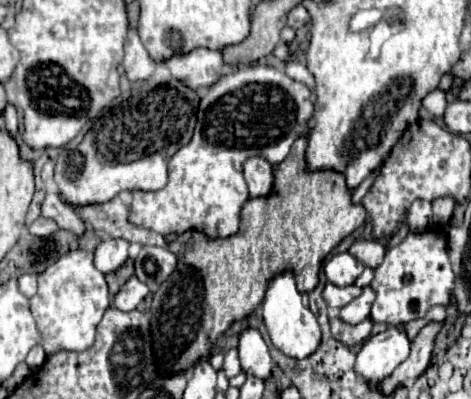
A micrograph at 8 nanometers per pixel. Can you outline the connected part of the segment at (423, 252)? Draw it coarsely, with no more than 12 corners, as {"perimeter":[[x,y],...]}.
{"perimeter":[[438,230],[386,250],[371,282],[373,322],[396,326],[450,302]]}

